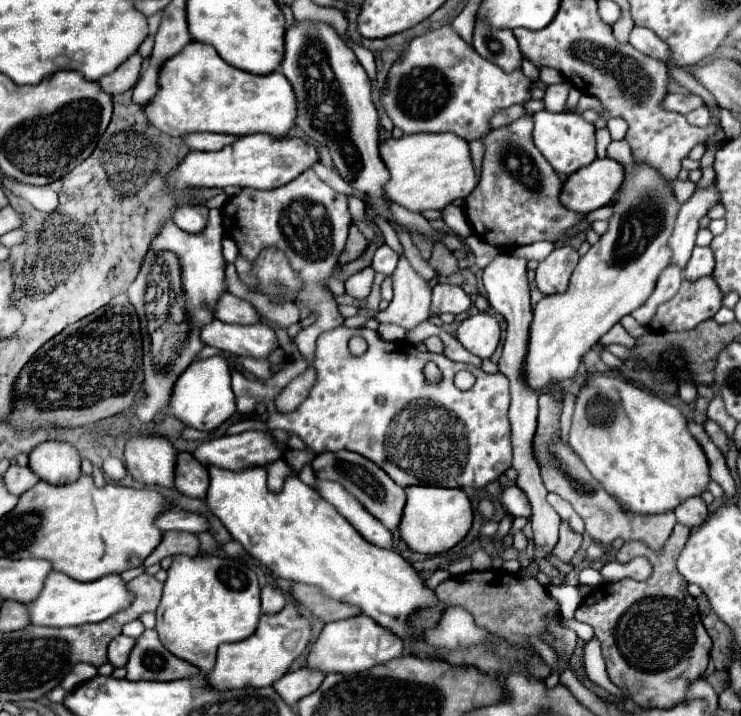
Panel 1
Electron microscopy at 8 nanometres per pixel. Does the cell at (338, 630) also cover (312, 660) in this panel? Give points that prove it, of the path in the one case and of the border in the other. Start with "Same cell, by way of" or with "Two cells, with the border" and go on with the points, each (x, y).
Same cell, by way of (326, 648)

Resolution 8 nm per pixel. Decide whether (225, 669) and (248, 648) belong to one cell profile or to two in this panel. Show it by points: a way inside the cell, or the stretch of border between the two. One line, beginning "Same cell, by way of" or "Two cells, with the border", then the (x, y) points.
Same cell, by way of (227, 674)

